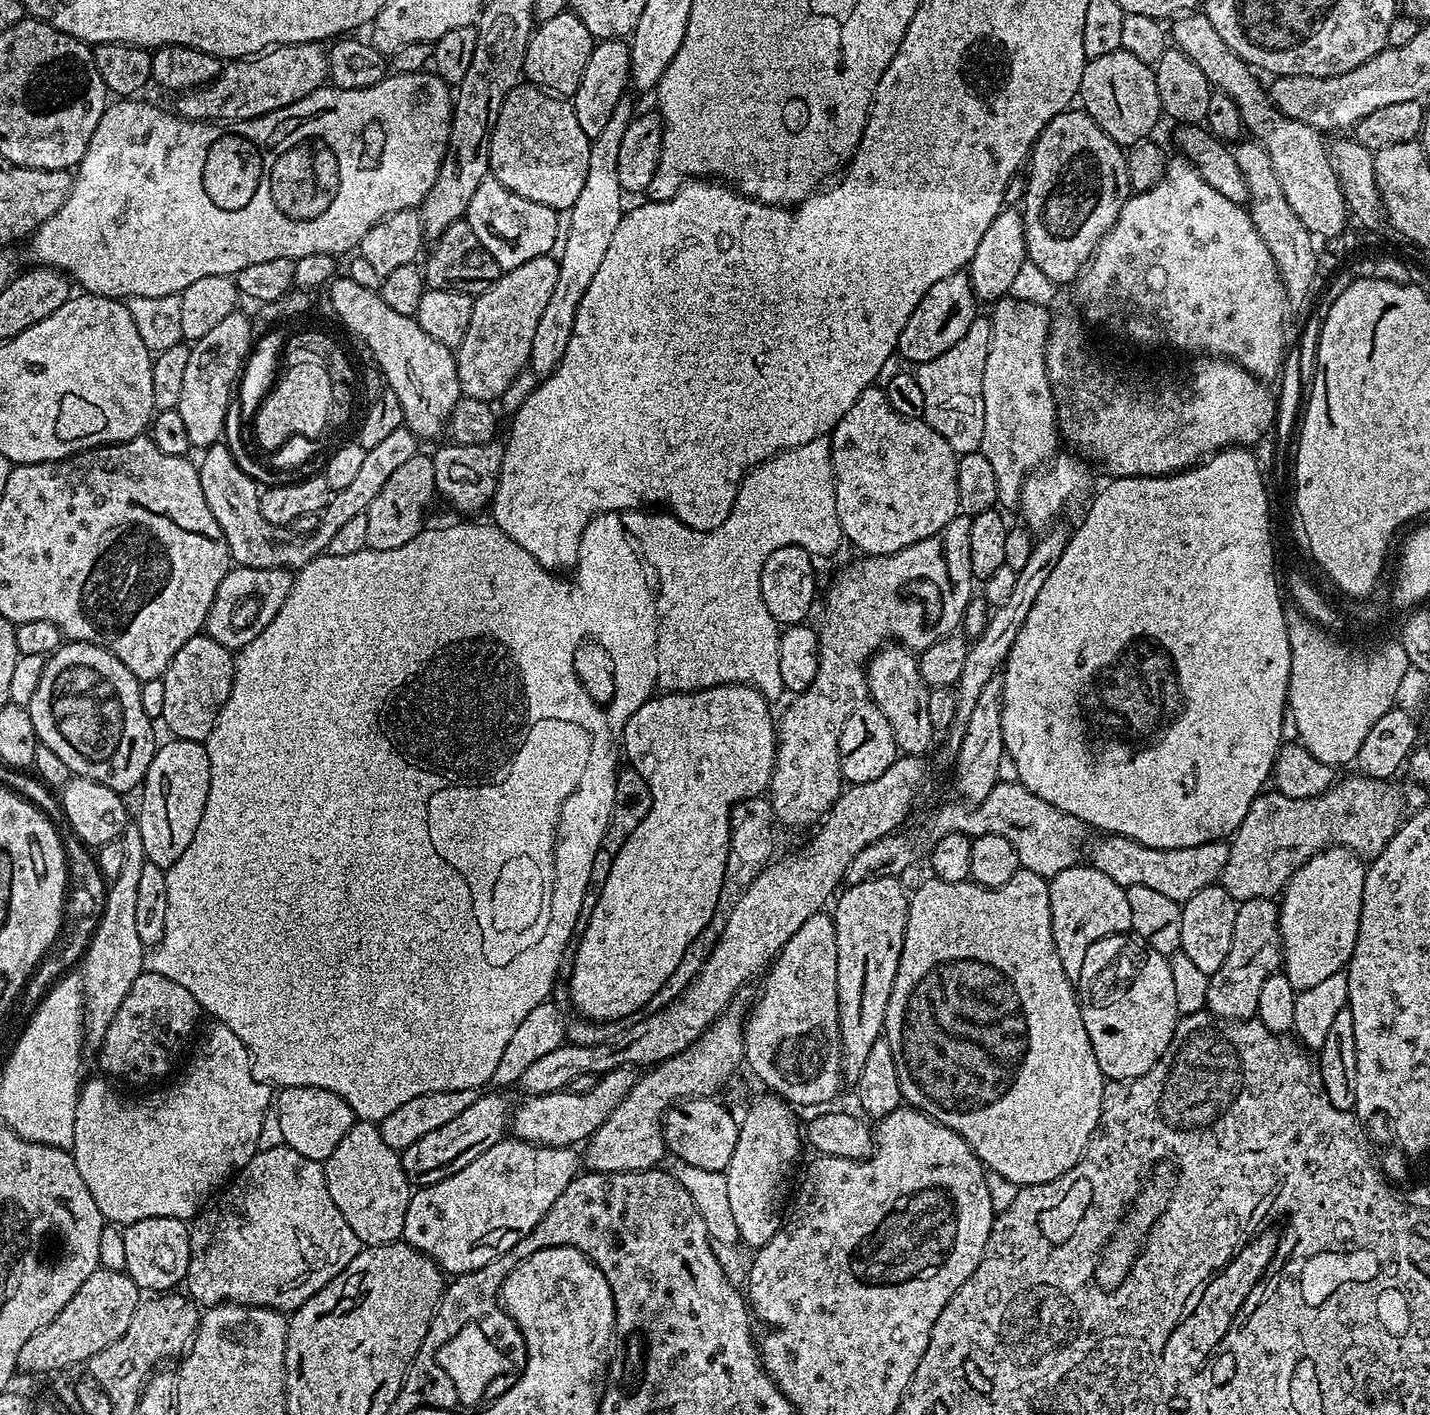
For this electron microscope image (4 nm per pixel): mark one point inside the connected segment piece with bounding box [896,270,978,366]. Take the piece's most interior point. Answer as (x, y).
(948, 309)

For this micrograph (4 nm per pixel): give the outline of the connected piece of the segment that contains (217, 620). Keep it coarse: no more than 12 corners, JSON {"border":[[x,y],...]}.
{"border":[[233,567],[206,634],[254,642],[292,589],[287,568]]}

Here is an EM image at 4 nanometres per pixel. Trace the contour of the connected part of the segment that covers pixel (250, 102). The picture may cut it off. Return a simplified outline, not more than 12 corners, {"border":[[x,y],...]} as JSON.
{"border":[[323,43],[223,65],[183,93],[186,120],[249,120],[329,79]]}

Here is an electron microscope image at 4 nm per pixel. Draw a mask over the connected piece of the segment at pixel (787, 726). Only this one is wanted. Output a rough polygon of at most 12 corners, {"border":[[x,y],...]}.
{"border":[[971,516],[823,593],[818,670],[775,721],[777,825],[842,791],[868,661],[961,627]]}

